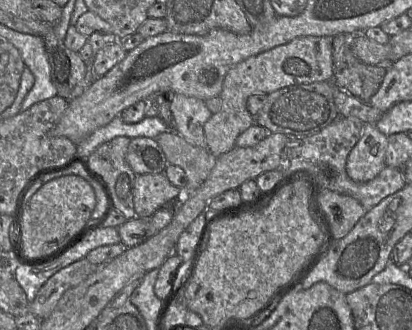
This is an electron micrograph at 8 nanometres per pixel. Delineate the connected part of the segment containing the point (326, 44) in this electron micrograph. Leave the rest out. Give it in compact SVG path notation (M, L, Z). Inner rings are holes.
M303 36L272 49L251 56L226 74L220 98L222 108L204 124L204 134L208 151L219 157L236 146L237 137L255 124L255 117L247 109L249 96L256 93L269 94L294 84L333 82L334 67L332 40L325 36Z

